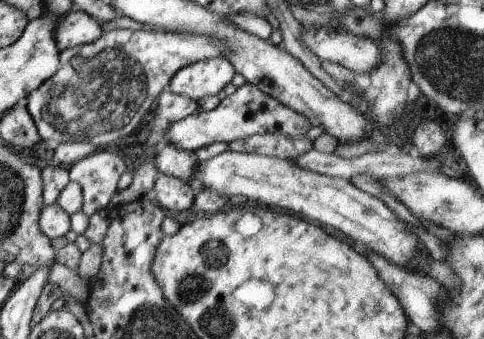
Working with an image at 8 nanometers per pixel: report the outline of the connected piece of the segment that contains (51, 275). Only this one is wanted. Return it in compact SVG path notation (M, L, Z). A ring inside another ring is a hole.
M53 263L49 267L48 278L46 280L48 284L60 287L60 292L66 293L67 297L71 297L72 300L80 302L84 306L87 299L88 280L81 278L75 270L70 270L62 264Z

